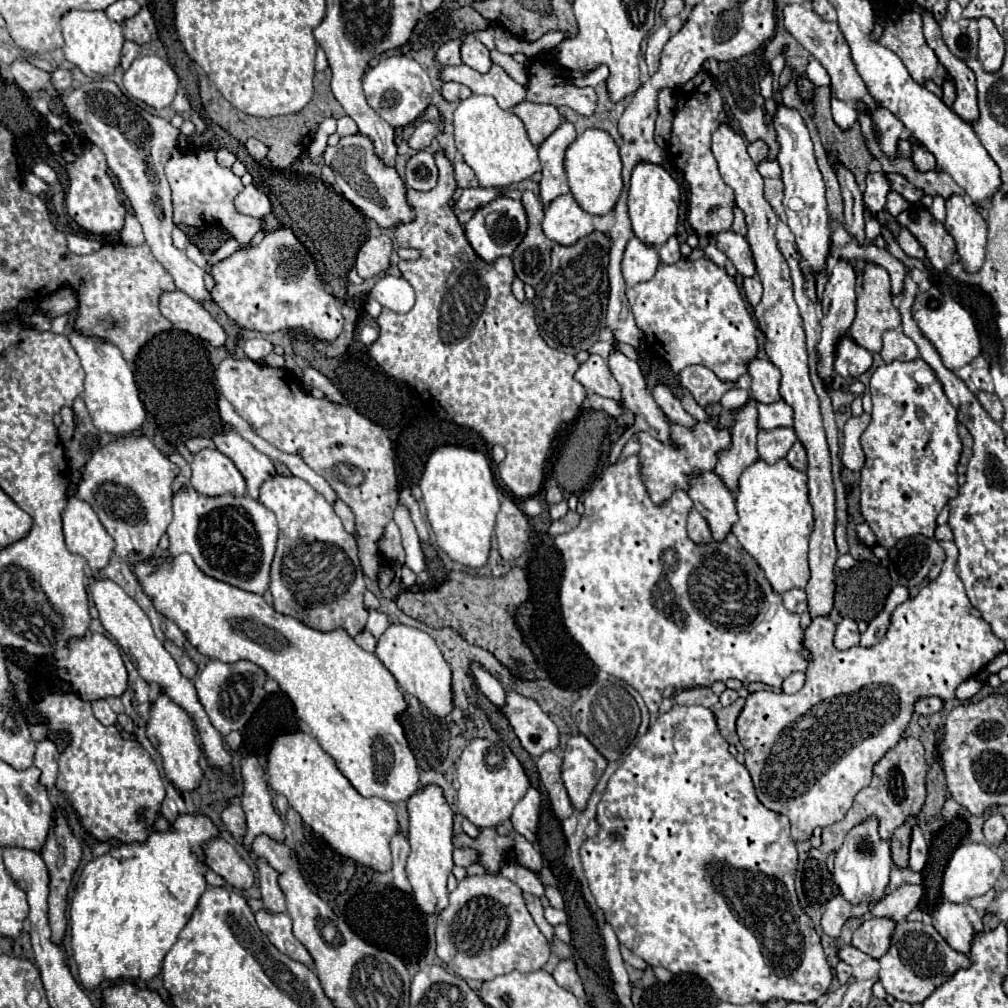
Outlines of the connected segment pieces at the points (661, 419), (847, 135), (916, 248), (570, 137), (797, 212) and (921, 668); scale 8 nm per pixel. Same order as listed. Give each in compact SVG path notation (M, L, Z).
M612 352L612 356L608 358L608 364L610 364L610 370L614 374L614 378L618 380L618 384L622 386L622 404L624 408L628 408L632 414L634 414L634 424L630 428L626 428L624 434L621 438L612 446L611 452L609 455L609 462L611 465L615 464L618 461L618 458L626 444L626 442L632 437L634 432L648 432L650 436L654 436L656 440L660 440L662 444L668 444L668 446L674 446L678 448L678 444L672 440L670 436L670 424L664 416L664 412L660 410L660 406L656 404L656 400L652 400L652 394L648 392L646 388L646 378L642 376L642 370L638 366L638 362L626 358L624 354L620 352Z
M816 88L814 96L814 120L820 132L820 140L828 150L828 160L832 162L832 154L836 150L836 160L844 162L856 176L859 186L865 188L868 166L872 162L872 154L864 144L864 136L860 136L860 124L856 122L852 128L842 130L834 124L830 112L830 88Z
M902 228L902 230L900 230L900 234L898 234L898 242L900 242L902 250L904 250L908 256L924 260L926 252L924 252L924 248L920 248L920 242L916 240L916 236L912 236L912 232L908 232L908 228Z
M564 120L538 148L542 162L542 180L540 180L540 200L542 204L550 204L556 196L566 194L568 178L564 172L564 152L574 142L576 130L574 124Z
M778 104L774 114L774 130L780 144L778 164L782 168L784 182L784 210L788 216L788 226L796 236L796 246L802 256L804 272L826 272L826 256L830 248L830 228L828 228L828 210L824 198L824 180L818 170L812 140L802 116L784 104Z
M940 542L940 546L946 552L940 576L920 588L918 596L906 600L892 612L892 624L882 642L872 648L856 646L842 652L832 644L836 624L830 616L818 616L804 632L804 644L812 652L804 688L796 694L754 692L746 698L746 706L736 722L746 768L752 776L758 800L766 808L790 818L794 842L804 842L812 836L814 828L836 824L846 816L856 792L870 784L872 768L902 740L912 720L916 700L930 696L952 700L960 682L980 674L990 660L1006 650L990 626L972 614L972 604L956 572L956 544Z

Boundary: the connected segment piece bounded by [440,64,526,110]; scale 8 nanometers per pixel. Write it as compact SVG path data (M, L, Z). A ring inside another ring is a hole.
M466 64L440 68L442 82L458 82L472 90L472 94L488 94L496 98L502 110L510 110L514 104L526 98L526 88L514 82L500 66L492 66L488 74L480 74Z

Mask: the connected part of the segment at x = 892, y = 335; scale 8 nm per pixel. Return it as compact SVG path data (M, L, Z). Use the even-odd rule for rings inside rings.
M890 330L884 334L884 348L882 348L880 356L886 364L890 364L892 360L916 360L918 348L900 330Z

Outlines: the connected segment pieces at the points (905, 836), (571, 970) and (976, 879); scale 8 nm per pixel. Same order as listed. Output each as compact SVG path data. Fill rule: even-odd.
M910 816L900 828L896 828L890 846L892 846L892 860L898 868L908 866L908 850L910 850L910 840L912 840L912 828L918 826L918 818Z
M560 960L560 964L558 964L556 970L554 970L554 980L556 980L562 988L570 990L576 998L584 998L584 996L586 996L586 994L584 994L582 980L580 980L580 976L578 976L576 966L574 966L572 960Z
M968 842L956 848L946 872L944 872L944 880L942 880L942 896L948 902L966 902L968 898L976 898L986 894L994 882L998 880L1002 872L1002 860L1000 856L986 844L976 844L976 842Z

